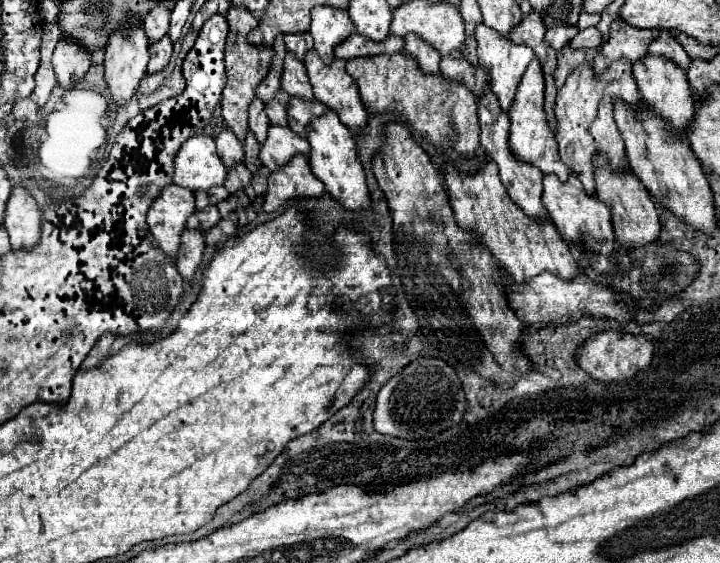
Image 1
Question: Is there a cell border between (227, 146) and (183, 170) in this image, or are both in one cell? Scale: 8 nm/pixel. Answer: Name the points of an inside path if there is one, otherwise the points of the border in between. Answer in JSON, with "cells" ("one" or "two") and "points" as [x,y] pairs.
{"cells":"two","points":[[214,136],[217,145],[218,155],[220,156],[222,163],[229,170]]}

